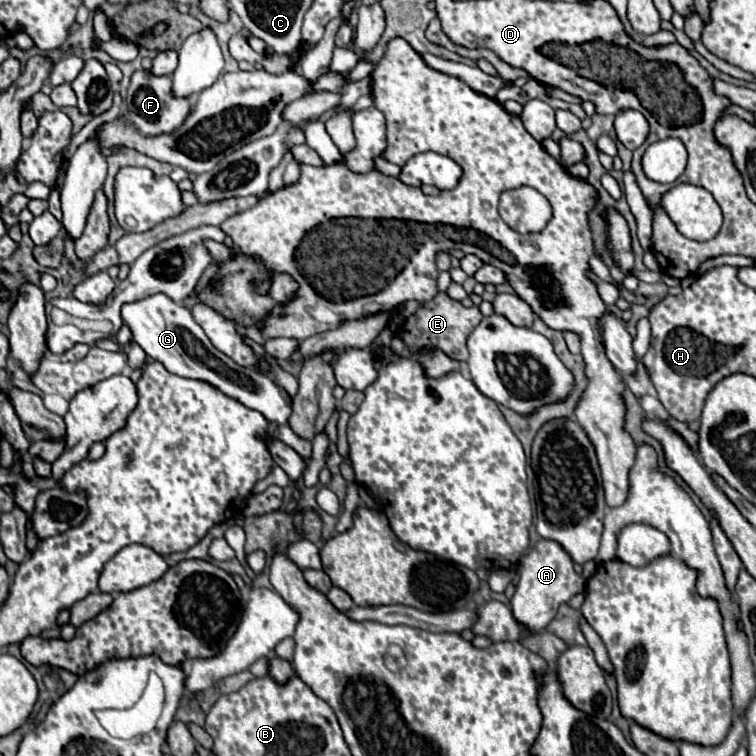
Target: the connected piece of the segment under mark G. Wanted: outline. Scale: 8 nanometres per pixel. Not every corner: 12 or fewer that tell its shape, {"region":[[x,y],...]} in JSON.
{"region":[[157,293],[121,309],[133,341],[169,373],[259,411],[269,431],[291,395],[225,357],[191,311]]}

